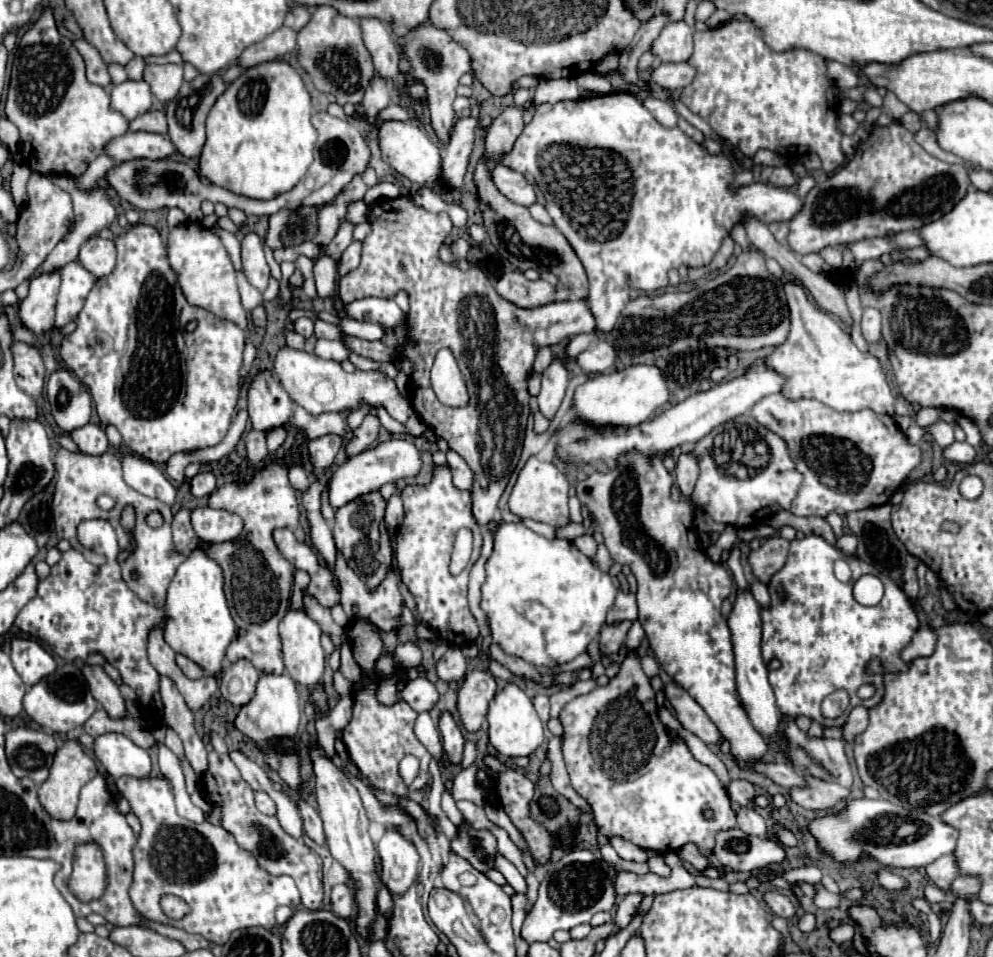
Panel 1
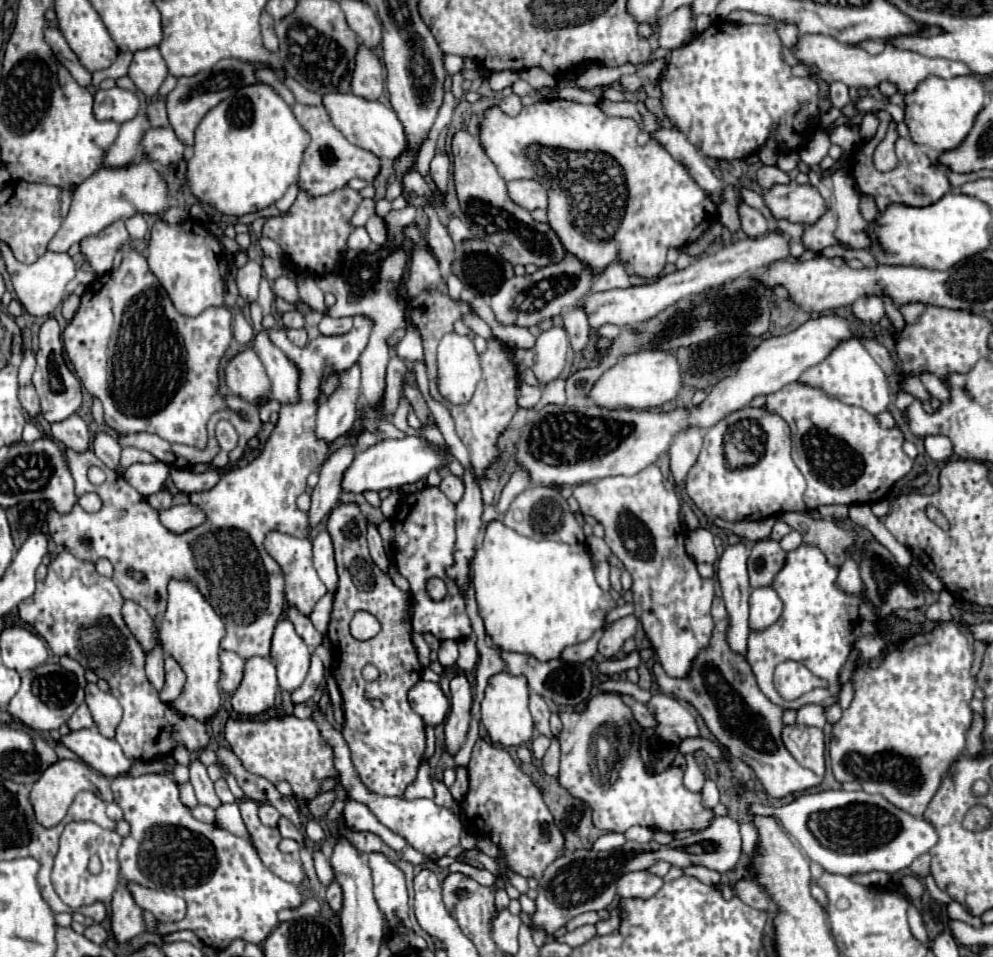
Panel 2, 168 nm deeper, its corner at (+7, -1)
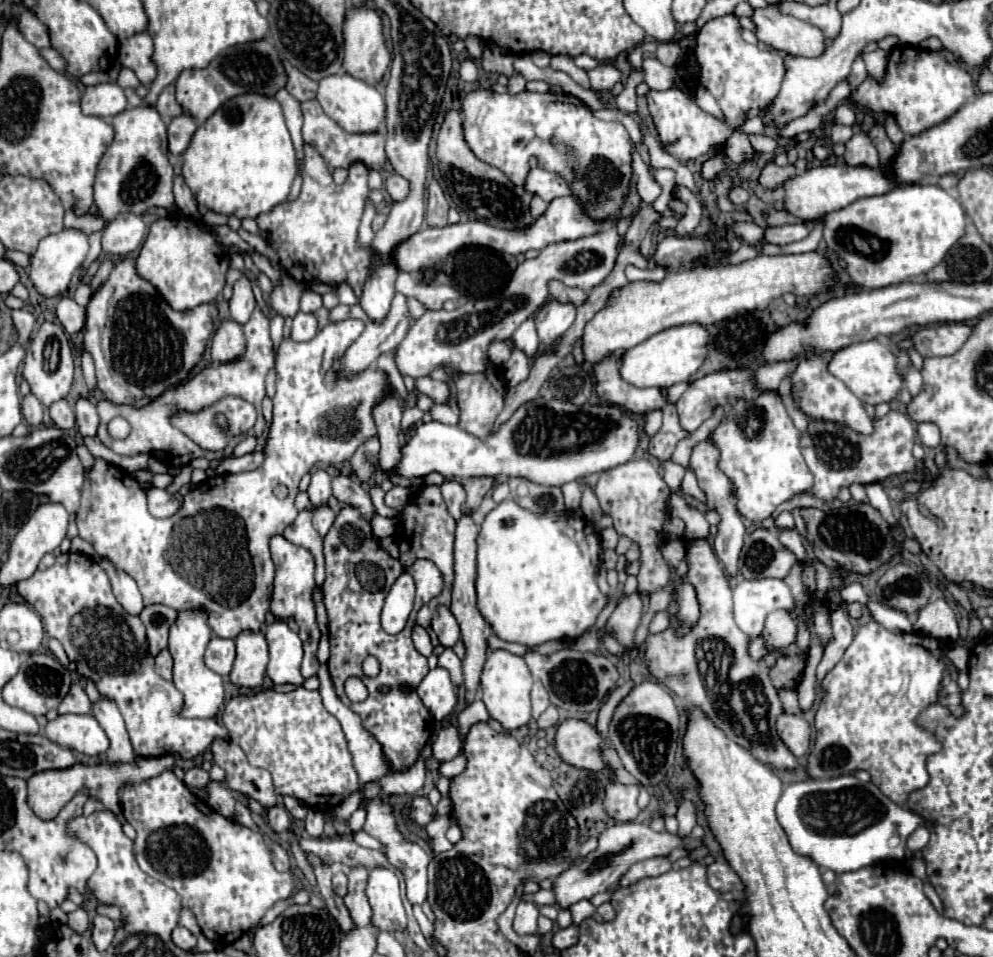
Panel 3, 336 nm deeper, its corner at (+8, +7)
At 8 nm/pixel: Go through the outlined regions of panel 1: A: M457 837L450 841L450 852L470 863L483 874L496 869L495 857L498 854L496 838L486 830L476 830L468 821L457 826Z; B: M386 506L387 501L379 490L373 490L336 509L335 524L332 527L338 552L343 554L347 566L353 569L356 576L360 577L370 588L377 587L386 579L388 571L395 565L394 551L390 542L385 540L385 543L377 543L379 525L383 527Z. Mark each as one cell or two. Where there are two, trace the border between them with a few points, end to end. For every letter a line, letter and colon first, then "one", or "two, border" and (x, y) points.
A: one
B: one

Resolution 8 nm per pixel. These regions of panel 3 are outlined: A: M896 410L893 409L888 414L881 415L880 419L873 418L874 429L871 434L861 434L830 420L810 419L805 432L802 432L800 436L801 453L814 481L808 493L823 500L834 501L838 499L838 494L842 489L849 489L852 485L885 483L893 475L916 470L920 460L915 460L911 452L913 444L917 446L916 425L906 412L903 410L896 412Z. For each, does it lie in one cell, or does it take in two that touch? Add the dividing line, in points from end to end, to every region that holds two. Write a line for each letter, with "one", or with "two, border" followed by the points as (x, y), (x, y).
A: one

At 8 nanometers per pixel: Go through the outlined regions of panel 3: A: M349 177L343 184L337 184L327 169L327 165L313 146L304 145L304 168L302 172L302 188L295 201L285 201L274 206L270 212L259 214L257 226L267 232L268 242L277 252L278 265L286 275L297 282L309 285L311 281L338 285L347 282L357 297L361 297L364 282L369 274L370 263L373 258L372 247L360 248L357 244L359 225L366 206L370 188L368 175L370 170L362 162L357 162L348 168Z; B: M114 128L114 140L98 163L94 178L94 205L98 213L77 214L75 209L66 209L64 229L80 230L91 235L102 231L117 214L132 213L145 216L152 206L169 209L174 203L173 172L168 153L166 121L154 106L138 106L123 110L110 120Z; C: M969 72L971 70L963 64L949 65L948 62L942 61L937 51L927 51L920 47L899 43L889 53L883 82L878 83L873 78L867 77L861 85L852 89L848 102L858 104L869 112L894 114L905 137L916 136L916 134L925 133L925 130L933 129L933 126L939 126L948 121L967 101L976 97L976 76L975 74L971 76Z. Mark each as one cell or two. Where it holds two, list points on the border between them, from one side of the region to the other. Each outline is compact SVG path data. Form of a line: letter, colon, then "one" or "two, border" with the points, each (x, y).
A: one
B: one
C: one

